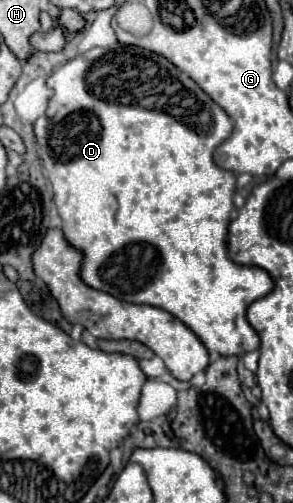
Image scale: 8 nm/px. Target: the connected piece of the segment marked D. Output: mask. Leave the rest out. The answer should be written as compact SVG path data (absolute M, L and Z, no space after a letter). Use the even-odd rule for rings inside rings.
M114 44L108 48L92 48L84 54L78 54L76 58L68 60L64 66L54 70L48 76L46 86L52 90L52 98L48 102L44 118L40 116L36 120L34 132L36 132L38 148L42 152L44 170L48 174L48 180L54 190L54 204L56 204L58 214L62 218L62 232L64 232L68 244L82 252L80 278L90 288L96 288L100 292L108 292L122 302L150 304L150 306L156 306L156 308L170 312L180 322L184 322L202 340L202 344L210 352L218 352L220 356L238 356L244 352L258 350L260 338L246 320L246 308L254 300L266 296L272 290L274 282L270 280L270 274L266 270L260 270L256 266L238 266L232 260L228 260L228 254L226 254L226 236L228 236L230 212L234 208L232 196L236 190L236 174L218 168L212 160L212 152L218 144L222 144L232 134L230 116L188 74L178 70L164 56L142 50L138 46Z

